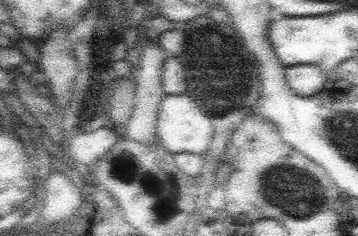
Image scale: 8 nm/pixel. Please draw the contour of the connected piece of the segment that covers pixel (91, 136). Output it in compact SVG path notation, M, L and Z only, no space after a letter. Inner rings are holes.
M110 124L89 133L80 133L71 138L71 153L85 165L93 165L124 137L121 127Z

